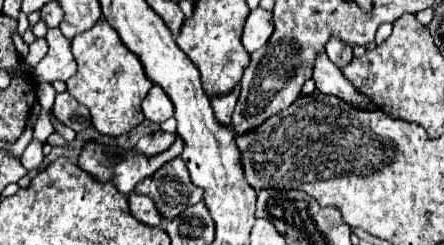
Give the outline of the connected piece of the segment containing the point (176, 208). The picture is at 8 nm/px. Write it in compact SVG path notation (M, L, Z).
M180 157L160 167L156 175L140 181L136 191L140 195L148 195L166 221L178 217L184 209L196 205L202 199L202 189L192 183Z

